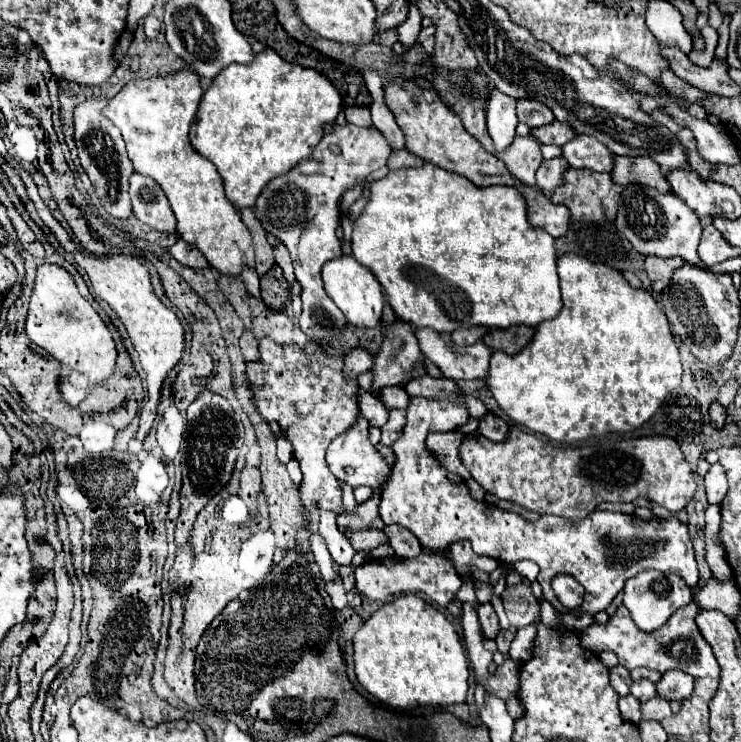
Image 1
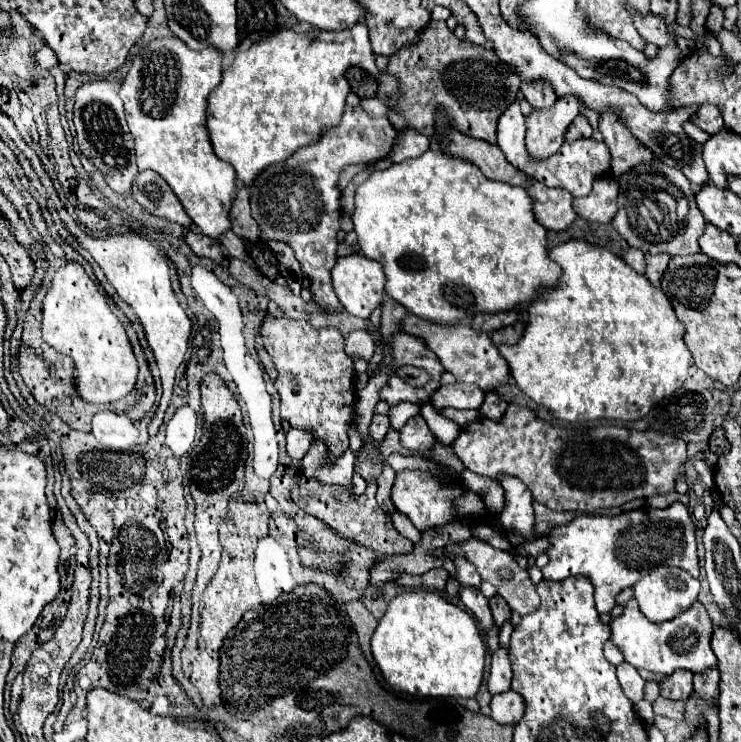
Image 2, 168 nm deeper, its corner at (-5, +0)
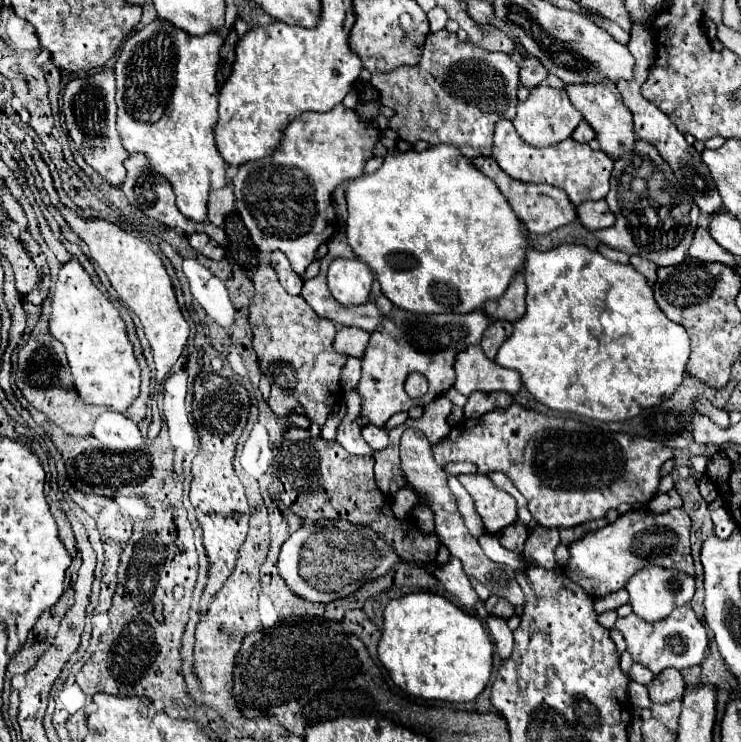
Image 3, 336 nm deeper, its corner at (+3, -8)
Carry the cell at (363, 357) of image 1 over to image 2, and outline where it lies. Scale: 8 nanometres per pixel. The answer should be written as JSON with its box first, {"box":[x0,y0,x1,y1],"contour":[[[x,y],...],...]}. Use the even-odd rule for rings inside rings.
{"box":[346,330,374,360],"contour":[[[354,330],[346,334],[346,352],[352,358],[370,360],[374,354],[374,340],[368,330]]]}

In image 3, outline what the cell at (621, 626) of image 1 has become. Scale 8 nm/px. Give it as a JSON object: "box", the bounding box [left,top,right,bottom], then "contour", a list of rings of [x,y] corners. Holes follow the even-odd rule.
{"box":[614,604,708,674],"contour":[[[688,604],[682,608],[676,608],[670,616],[652,624],[644,622],[642,618],[634,614],[628,614],[626,618],[618,618],[614,628],[624,636],[632,660],[646,666],[654,674],[660,674],[666,668],[686,670],[686,668],[702,664],[706,658],[708,632],[706,632],[706,626],[696,618],[696,614],[692,612]]]}

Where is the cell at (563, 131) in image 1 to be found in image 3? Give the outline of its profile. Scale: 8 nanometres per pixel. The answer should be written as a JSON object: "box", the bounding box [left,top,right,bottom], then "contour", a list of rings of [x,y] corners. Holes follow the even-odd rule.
{"box":[572,122,594,142],"contour":[[[580,122],[580,124],[576,126],[576,130],[572,132],[572,138],[574,138],[576,142],[590,142],[590,140],[594,138],[594,132],[592,132],[592,128],[590,128],[586,122]]]}

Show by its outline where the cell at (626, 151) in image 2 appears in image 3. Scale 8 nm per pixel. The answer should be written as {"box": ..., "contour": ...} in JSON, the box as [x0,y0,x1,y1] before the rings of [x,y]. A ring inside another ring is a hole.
{"box":[566,82,636,160],"contour":[[[598,82],[598,84],[570,84],[566,86],[568,98],[572,100],[572,104],[580,110],[584,122],[588,122],[592,126],[592,130],[596,132],[596,140],[600,144],[600,150],[610,156],[612,160],[618,160],[620,156],[628,154],[632,150],[632,146],[636,144],[634,138],[634,130],[632,130],[632,112],[628,112],[628,108],[622,104],[620,100],[620,92],[616,90],[616,86],[612,82]]]}

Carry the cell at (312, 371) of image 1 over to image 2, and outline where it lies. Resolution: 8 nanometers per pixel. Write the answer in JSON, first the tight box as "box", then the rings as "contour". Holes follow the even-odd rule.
{"box":[262,318,354,458],"contour":[[[266,318],[262,322],[264,348],[272,356],[278,370],[276,388],[282,400],[282,418],[294,428],[314,430],[322,438],[332,458],[348,450],[348,428],[352,422],[354,392],[354,360],[344,352],[344,336],[338,328],[314,328],[306,320]]]}

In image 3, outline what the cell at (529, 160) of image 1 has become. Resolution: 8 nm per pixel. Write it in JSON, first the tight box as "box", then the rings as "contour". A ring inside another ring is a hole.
{"box":[512,84,582,148],"contour":[[[540,84],[530,90],[530,96],[526,102],[518,104],[518,114],[512,122],[518,136],[526,144],[532,144],[534,148],[546,148],[546,146],[558,144],[560,140],[566,140],[580,120],[582,120],[582,114],[572,106],[566,92],[550,88],[548,84]]]}

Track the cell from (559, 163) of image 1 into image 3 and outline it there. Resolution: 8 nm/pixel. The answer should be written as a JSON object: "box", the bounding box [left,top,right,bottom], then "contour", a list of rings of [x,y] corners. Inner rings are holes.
{"box":[492,120,614,206],"contour":[[[510,120],[496,122],[492,158],[514,180],[534,182],[534,184],[552,184],[556,188],[562,188],[574,206],[578,206],[586,200],[604,198],[608,194],[608,188],[610,188],[608,180],[610,180],[610,172],[614,168],[614,160],[608,158],[602,150],[592,150],[588,144],[580,144],[572,138],[562,140],[556,146],[532,148],[516,134]]]}

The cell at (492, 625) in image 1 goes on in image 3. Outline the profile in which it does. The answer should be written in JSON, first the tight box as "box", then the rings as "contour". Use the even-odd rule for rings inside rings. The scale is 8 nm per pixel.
{"box":[486,596,514,618],"contour":[[[490,596],[490,598],[486,600],[486,610],[488,610],[488,614],[500,616],[500,618],[510,618],[510,616],[514,614],[512,604],[508,604],[506,600],[502,600],[502,598],[498,598],[498,596]]]}

